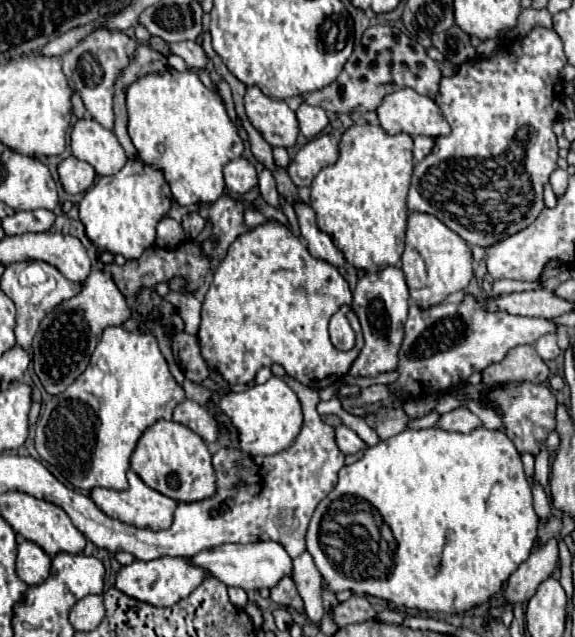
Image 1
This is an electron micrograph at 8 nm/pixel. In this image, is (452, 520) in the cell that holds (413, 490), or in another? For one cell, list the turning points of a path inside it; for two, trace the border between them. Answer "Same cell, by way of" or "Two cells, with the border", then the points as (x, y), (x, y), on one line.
Same cell, by way of (452, 514)

